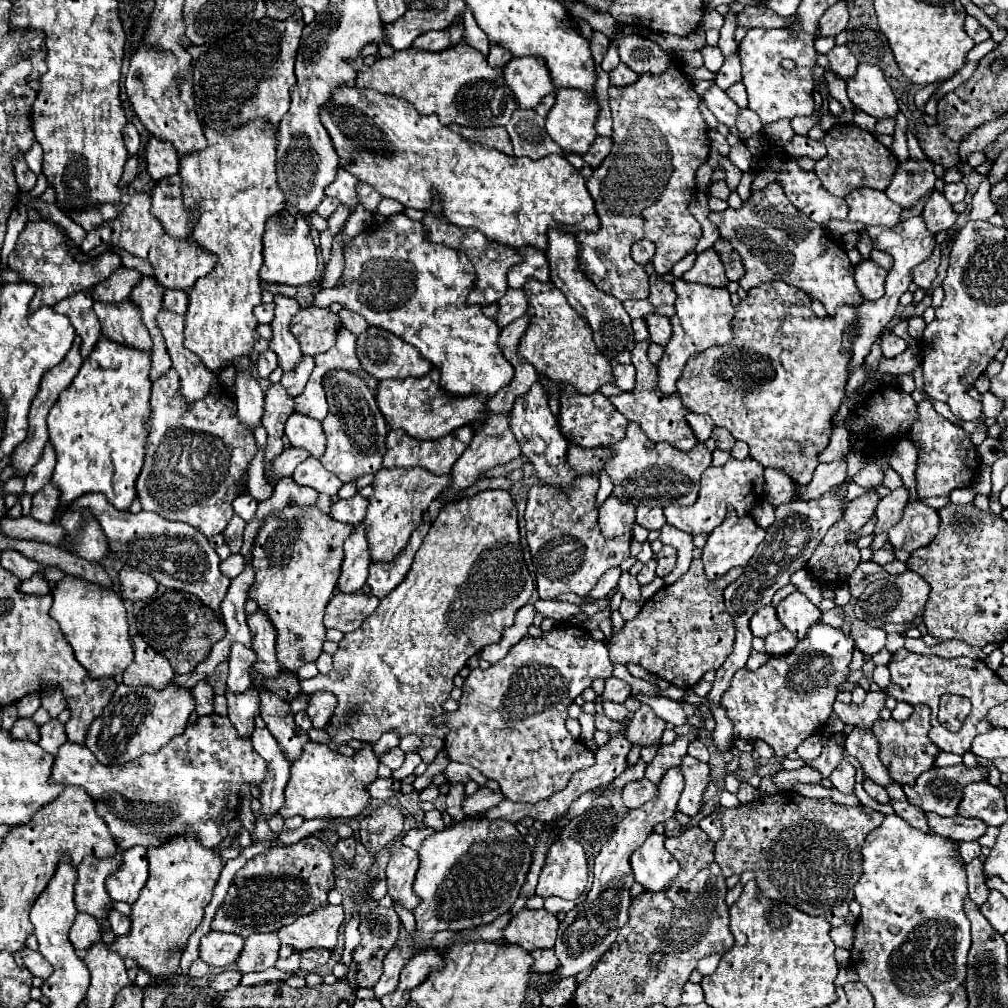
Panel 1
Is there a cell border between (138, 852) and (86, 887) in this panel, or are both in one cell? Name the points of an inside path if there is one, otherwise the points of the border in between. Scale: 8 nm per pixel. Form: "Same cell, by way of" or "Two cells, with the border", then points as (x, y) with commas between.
Two cells, with the border (113, 901), (105, 888), (105, 882), (113, 873), (113, 870), (118, 869), (122, 864), (121, 851)

